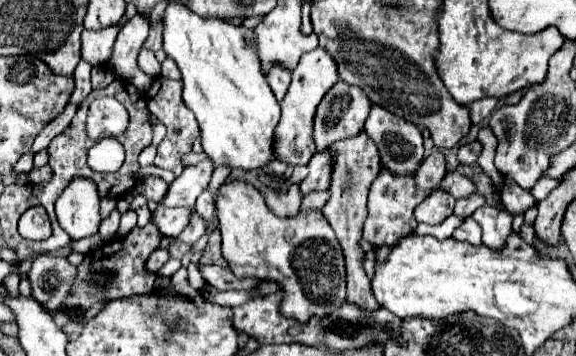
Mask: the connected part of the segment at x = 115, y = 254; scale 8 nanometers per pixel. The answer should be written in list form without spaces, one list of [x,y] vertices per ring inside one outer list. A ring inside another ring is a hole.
[[[148,222],[144,228],[134,228],[126,238],[104,246],[104,250],[98,256],[86,254],[84,262],[78,266],[78,276],[72,286],[72,294],[66,302],[72,306],[80,306],[82,310],[88,310],[96,302],[108,302],[114,298],[128,298],[134,294],[152,292],[156,274],[146,272],[144,264],[148,256],[160,246],[160,240],[162,234],[152,222]]]

